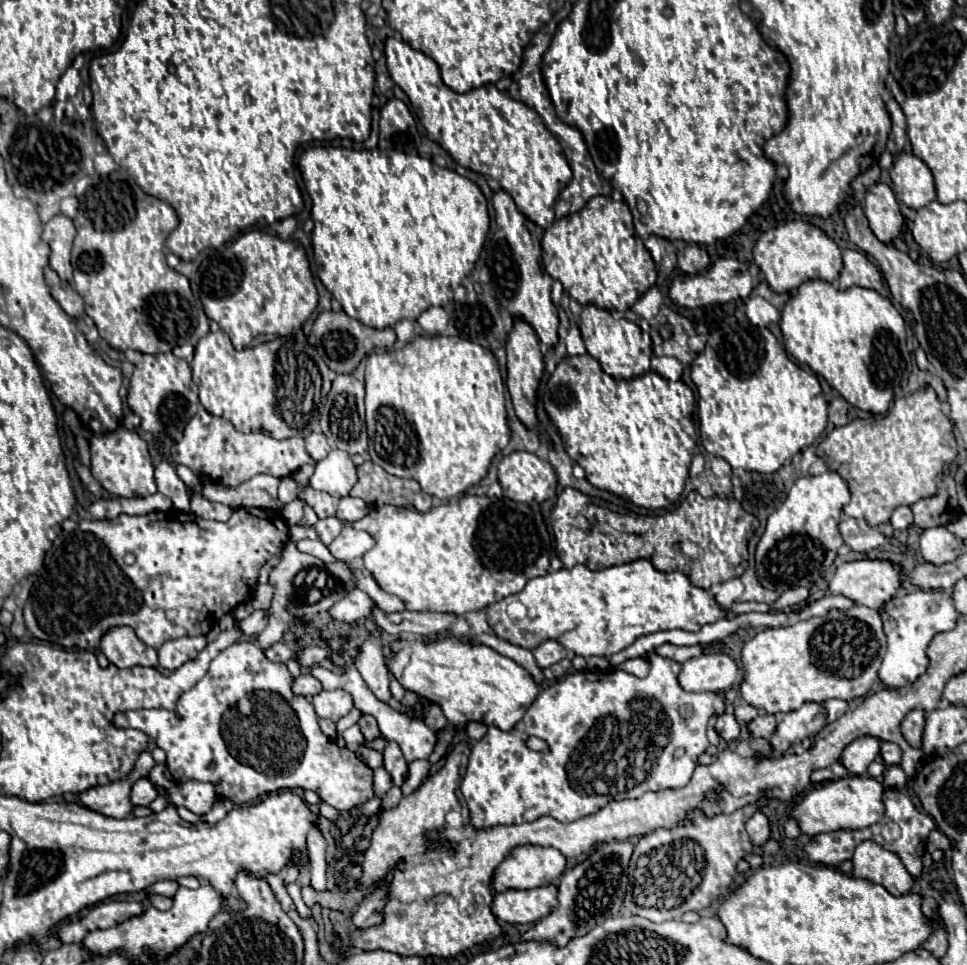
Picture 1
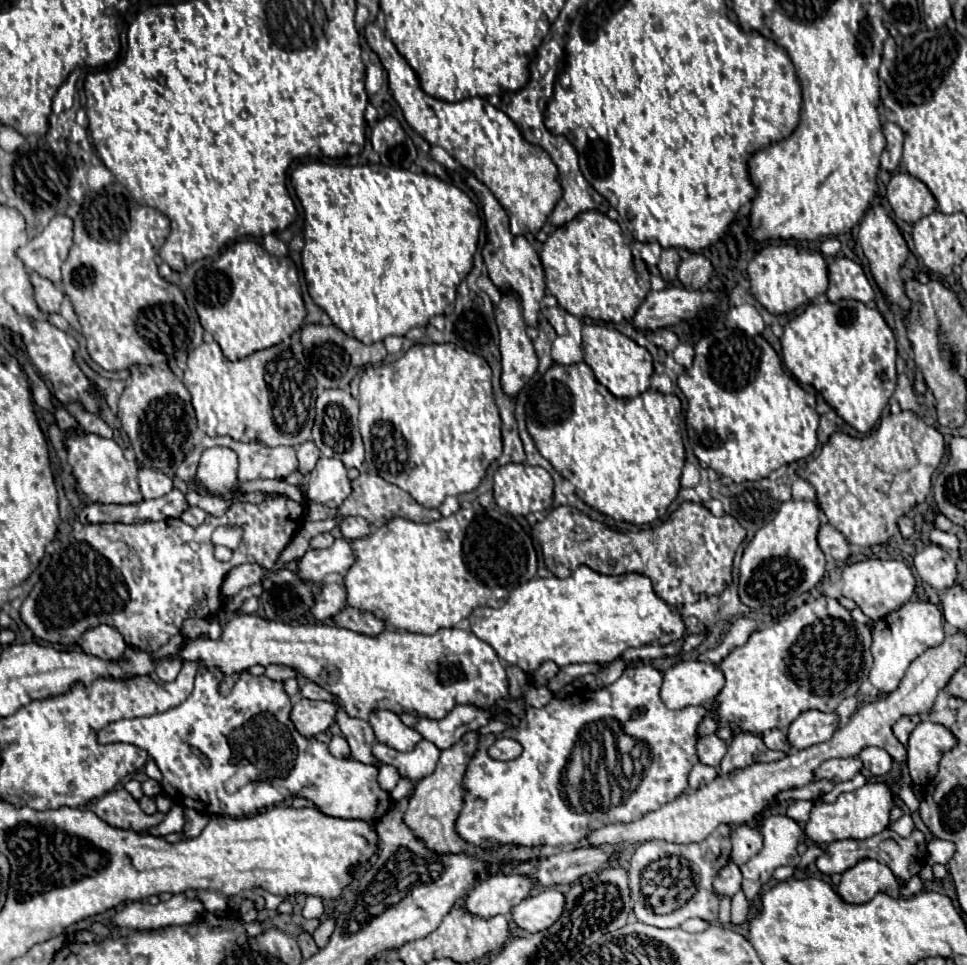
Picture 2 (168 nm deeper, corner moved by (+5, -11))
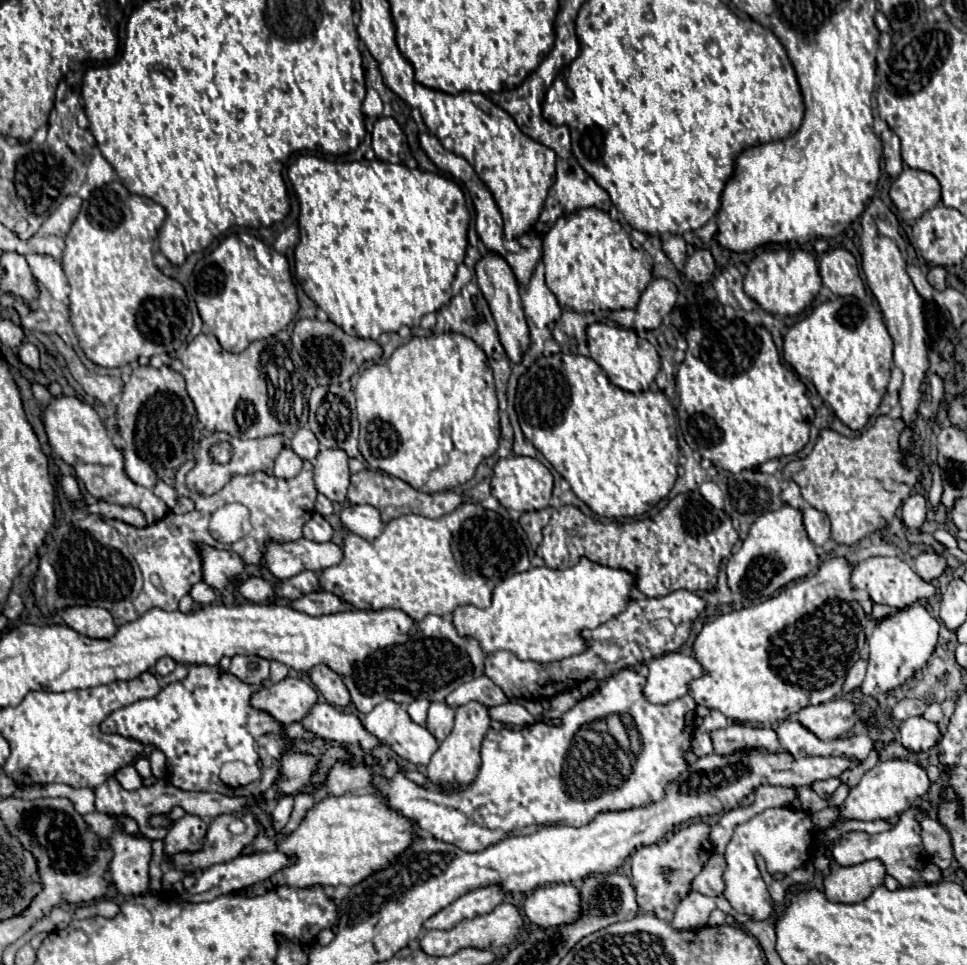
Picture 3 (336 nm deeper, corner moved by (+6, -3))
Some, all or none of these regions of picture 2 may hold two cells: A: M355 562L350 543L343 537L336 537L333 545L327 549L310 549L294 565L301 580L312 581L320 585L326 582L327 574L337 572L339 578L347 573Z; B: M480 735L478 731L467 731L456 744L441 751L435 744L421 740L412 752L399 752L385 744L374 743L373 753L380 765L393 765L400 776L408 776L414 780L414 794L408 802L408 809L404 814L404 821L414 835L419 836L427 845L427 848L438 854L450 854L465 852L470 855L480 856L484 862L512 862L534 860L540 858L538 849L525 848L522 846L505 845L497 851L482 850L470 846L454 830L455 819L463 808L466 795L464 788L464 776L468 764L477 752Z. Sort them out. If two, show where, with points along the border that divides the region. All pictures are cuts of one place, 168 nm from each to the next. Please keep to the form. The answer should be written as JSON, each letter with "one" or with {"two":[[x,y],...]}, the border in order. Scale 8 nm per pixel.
{"A":"one","B":{"two":[[441,751],[433,771],[415,782]]}}

